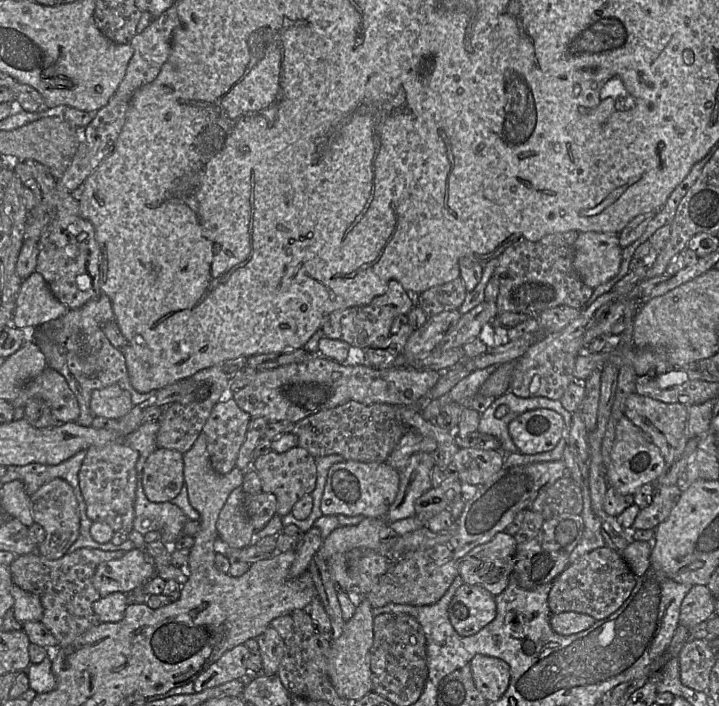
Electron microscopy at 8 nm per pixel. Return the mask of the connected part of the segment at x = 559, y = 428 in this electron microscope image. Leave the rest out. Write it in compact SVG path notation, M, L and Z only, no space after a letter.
M541 408L527 411L512 420L509 423L508 430L514 444L521 454L533 455L551 451L558 445L562 438L566 439L567 445L567 429L565 427L564 419L559 413L553 410Z

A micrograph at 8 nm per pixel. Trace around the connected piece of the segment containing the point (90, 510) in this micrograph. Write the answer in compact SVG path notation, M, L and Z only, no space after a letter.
M123 441L103 446L91 446L78 473L79 488L86 505L86 515L91 521L107 523L114 532L128 534L133 530L134 502L136 496L136 462L139 453Z

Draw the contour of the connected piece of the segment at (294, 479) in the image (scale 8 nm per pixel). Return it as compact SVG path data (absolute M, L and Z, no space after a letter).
M294 447L284 453L270 451L251 464L262 483L262 492L272 493L277 499L276 514L281 517L291 513L294 505L305 495L311 494L316 486L317 470L315 458L304 448Z

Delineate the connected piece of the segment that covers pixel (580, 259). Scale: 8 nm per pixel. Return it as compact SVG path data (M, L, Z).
M594 231L578 234L573 266L587 286L594 289L618 274L623 250L618 235Z

